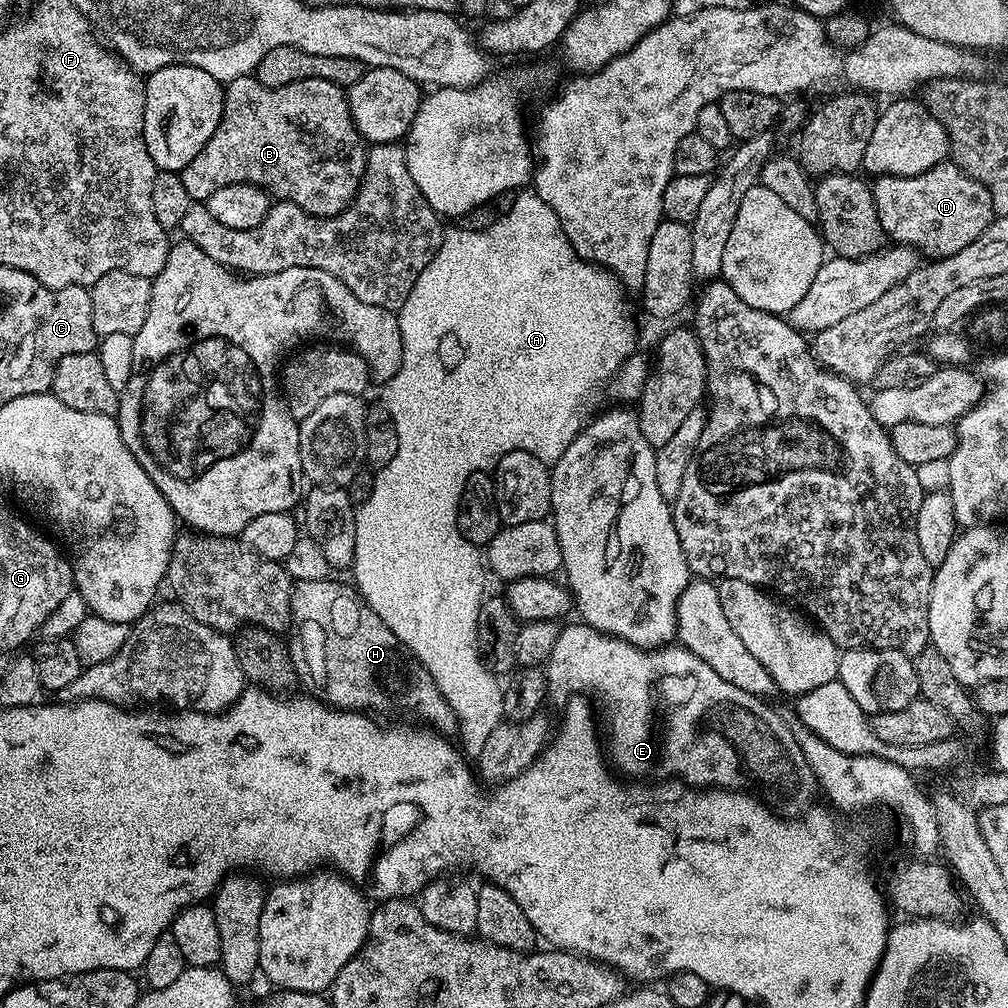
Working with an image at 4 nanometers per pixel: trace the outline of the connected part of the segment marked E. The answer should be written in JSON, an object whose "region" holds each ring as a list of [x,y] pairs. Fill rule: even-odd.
{"region":[[[575,623],[570,625],[569,628],[567,626],[561,627],[558,642],[546,661],[547,695],[551,699],[553,696],[558,702],[557,705],[560,706],[567,704],[569,699],[577,693],[587,694],[595,701],[598,708],[598,703],[600,703],[600,708],[604,711],[605,718],[608,719],[606,752],[614,765],[615,771],[621,777],[633,776],[636,779],[633,781],[636,782],[664,782],[669,778],[679,778],[689,786],[728,786],[733,783],[731,780],[736,780],[739,776],[745,776],[748,780],[761,780],[772,792],[781,792],[784,796],[796,796],[797,802],[800,804],[806,803],[815,792],[818,792],[816,775],[810,770],[810,762],[806,762],[806,754],[802,754],[802,746],[798,746],[795,731],[791,727],[788,729],[787,722],[761,697],[746,694],[746,690],[738,690],[738,686],[730,686],[730,682],[718,678],[718,674],[714,674],[714,670],[710,670],[710,666],[706,666],[706,662],[702,662],[702,658],[695,656],[689,648],[683,646],[635,648],[630,642],[620,640],[616,636],[605,636],[603,632],[591,628],[588,624]]]}

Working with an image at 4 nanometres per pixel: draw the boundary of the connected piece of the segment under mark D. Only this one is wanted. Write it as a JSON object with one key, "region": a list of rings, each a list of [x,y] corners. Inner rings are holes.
{"region":[[[945,162],[935,164],[930,170],[913,176],[877,176],[871,181],[874,206],[878,210],[878,222],[882,222],[882,230],[889,241],[897,245],[914,248],[917,253],[928,258],[939,258],[958,254],[985,232],[994,219],[990,194],[986,186],[982,186],[973,176],[968,176],[957,164]]]}

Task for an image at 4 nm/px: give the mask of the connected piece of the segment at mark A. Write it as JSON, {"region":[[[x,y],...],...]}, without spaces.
{"region":[[[524,190],[519,193],[516,204],[513,208],[507,209],[506,214],[501,215],[500,220],[494,226],[486,230],[470,230],[463,226],[457,228],[449,227],[444,234],[444,241],[434,254],[434,258],[428,264],[426,271],[420,275],[420,280],[410,290],[410,298],[400,307],[398,319],[400,321],[400,333],[402,334],[402,366],[398,366],[398,374],[390,378],[384,385],[384,400],[382,407],[394,418],[394,430],[398,430],[398,450],[394,458],[384,468],[375,473],[373,489],[370,496],[366,498],[364,504],[356,508],[356,529],[354,530],[354,558],[350,565],[350,571],[356,575],[354,587],[360,594],[361,600],[368,604],[390,626],[390,630],[400,640],[405,648],[409,648],[426,666],[430,678],[442,690],[442,696],[446,698],[448,705],[456,711],[456,722],[458,734],[468,743],[466,752],[469,757],[479,757],[482,746],[486,738],[490,738],[491,732],[505,719],[504,715],[504,689],[503,683],[499,684],[497,673],[491,671],[484,663],[480,655],[480,643],[478,643],[478,614],[480,605],[486,599],[484,592],[484,572],[486,576],[486,564],[482,559],[482,552],[477,545],[472,544],[460,532],[456,519],[460,513],[460,499],[462,490],[466,482],[475,472],[485,474],[491,473],[498,461],[506,454],[514,450],[522,450],[526,454],[534,454],[543,464],[549,466],[556,464],[562,454],[566,454],[566,446],[574,442],[574,438],[579,434],[582,427],[580,415],[584,412],[584,403],[592,396],[592,391],[596,387],[607,385],[629,356],[637,351],[638,342],[626,344],[628,348],[612,350],[612,348],[590,348],[596,350],[596,354],[612,358],[602,358],[602,360],[582,360],[580,354],[574,354],[574,346],[578,344],[574,336],[574,310],[576,304],[580,308],[580,332],[584,334],[586,330],[598,330],[598,332],[616,332],[616,328],[622,328],[622,332],[630,330],[628,326],[638,326],[634,316],[628,313],[628,308],[624,305],[625,289],[619,280],[611,272],[588,263],[581,259],[578,253],[572,248],[571,242],[566,238],[562,226],[558,222],[558,214],[542,202],[542,198],[536,195],[535,191]]]}

